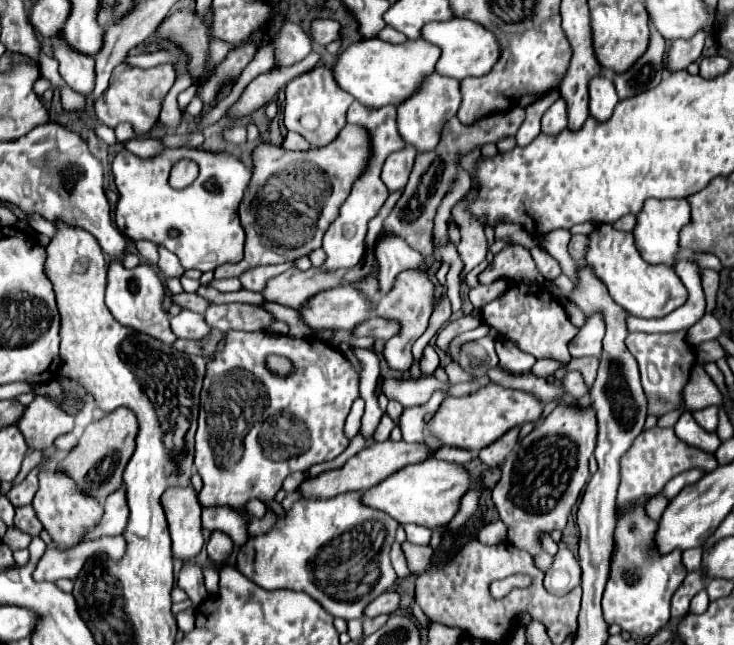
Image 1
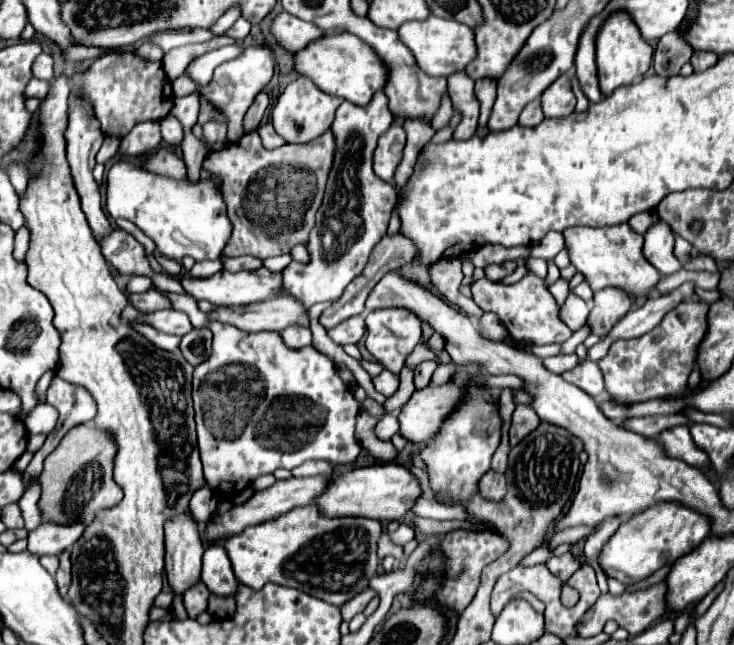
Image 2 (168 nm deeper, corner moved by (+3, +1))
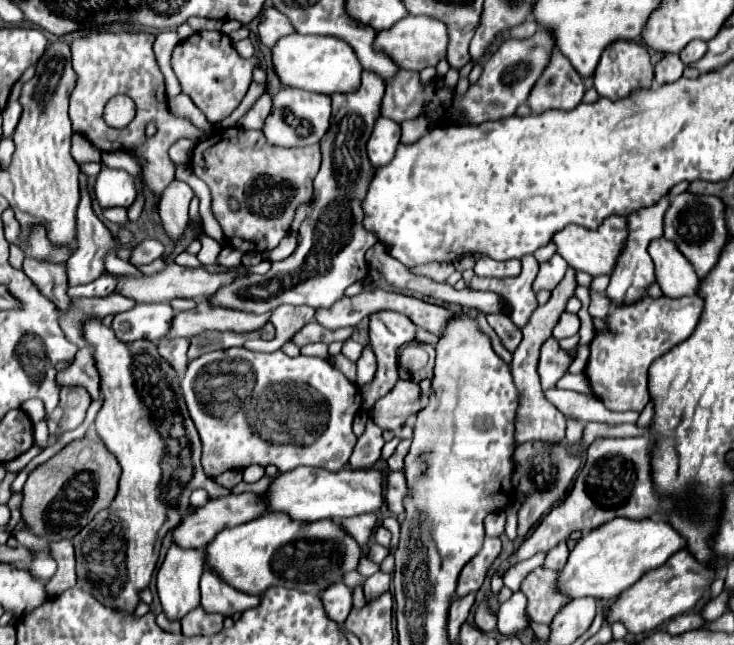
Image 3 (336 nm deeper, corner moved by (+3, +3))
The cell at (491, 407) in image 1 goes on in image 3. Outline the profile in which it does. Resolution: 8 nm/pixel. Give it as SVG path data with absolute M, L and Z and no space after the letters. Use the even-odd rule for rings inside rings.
M398 380L398 384L374 404L374 422L382 430L398 432L410 416L416 416L426 406L420 384L414 380Z

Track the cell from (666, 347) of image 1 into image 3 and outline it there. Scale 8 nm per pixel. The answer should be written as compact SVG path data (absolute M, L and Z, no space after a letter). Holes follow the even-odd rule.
M700 296L644 298L628 308L616 308L608 318L612 334L596 334L590 348L586 376L608 410L642 410L648 404L650 364L684 342L696 328L704 300Z

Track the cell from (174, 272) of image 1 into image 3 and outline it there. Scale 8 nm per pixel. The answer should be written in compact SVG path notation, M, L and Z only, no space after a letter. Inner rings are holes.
M108 208L108 210L104 210L104 216L106 216L110 222L118 222L118 224L128 222L126 208Z

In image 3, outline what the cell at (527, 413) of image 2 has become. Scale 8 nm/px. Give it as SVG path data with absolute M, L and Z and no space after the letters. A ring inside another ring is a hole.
M568 268L566 276L560 280L560 284L552 290L552 296L550 300L536 308L534 310L534 316L530 318L530 324L526 324L526 328L522 330L524 338L520 342L520 346L516 348L514 352L514 360L512 360L512 378L514 378L514 384L516 384L516 390L518 390L518 396L520 396L520 402L518 402L518 414L524 414L528 416L528 422L522 424L522 422L516 422L516 436L514 436L514 442L516 446L528 442L528 440L546 440L546 442L562 442L564 440L564 430L566 430L566 416L556 408L552 406L544 394L542 394L542 388L540 388L540 376L538 376L538 356L540 356L540 348L542 344L552 336L552 330L554 326L558 324L564 308L566 308L566 302L570 296L574 296L574 288L576 288L576 280L574 280L574 270Z

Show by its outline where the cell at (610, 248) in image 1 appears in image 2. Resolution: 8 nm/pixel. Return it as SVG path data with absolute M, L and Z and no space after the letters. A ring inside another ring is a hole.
M630 224L604 226L604 228L574 226L574 228L566 228L562 236L564 236L564 246L568 250L570 262L576 266L578 272L584 274L592 290L618 286L636 298L650 298L652 294L656 294L654 286L658 284L660 274L642 254L644 236L634 232Z

